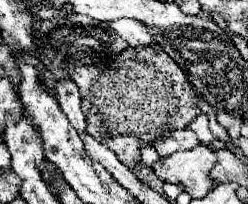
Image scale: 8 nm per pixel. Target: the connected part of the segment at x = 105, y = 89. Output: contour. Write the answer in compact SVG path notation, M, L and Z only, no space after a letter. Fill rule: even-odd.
M156 45L138 47L138 49L130 47L124 53L120 53L120 57L116 57L116 61L112 61L112 65L68 67L66 71L68 71L70 79L80 87L82 111L86 113L86 119L88 119L88 127L86 127L88 133L98 143L102 143L104 147L114 151L126 167L136 167L140 163L142 145L146 145L146 143L154 145L156 137L162 137L166 131L182 129L196 115L200 115L200 111L196 109L196 103L194 103L194 95L196 95L194 85L186 79L186 73L176 65L176 61Z

